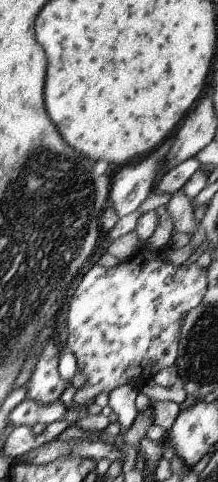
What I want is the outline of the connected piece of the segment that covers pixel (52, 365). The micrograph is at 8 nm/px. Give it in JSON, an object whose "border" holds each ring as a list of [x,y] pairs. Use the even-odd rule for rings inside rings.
{"border":[[[51,337],[44,341],[37,363],[32,369],[31,378],[27,381],[27,399],[33,399],[39,404],[53,404],[60,400],[63,388],[71,383],[71,378],[65,382],[59,372],[59,352],[55,350],[57,340]]]}

